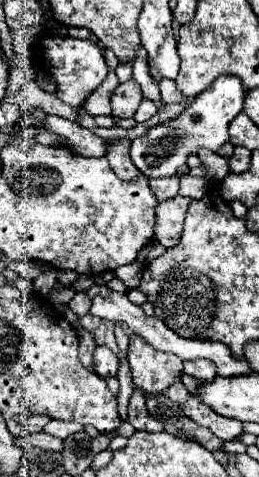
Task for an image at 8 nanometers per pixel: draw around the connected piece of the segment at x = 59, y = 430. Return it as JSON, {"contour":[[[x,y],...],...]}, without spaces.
{"contour":[[[51,420],[45,428],[43,428],[43,432],[47,432],[47,434],[53,434],[53,436],[57,436],[57,438],[69,438],[71,434],[77,434],[77,432],[83,432],[83,426],[81,424],[71,424],[71,422],[57,422],[57,420]]]}

